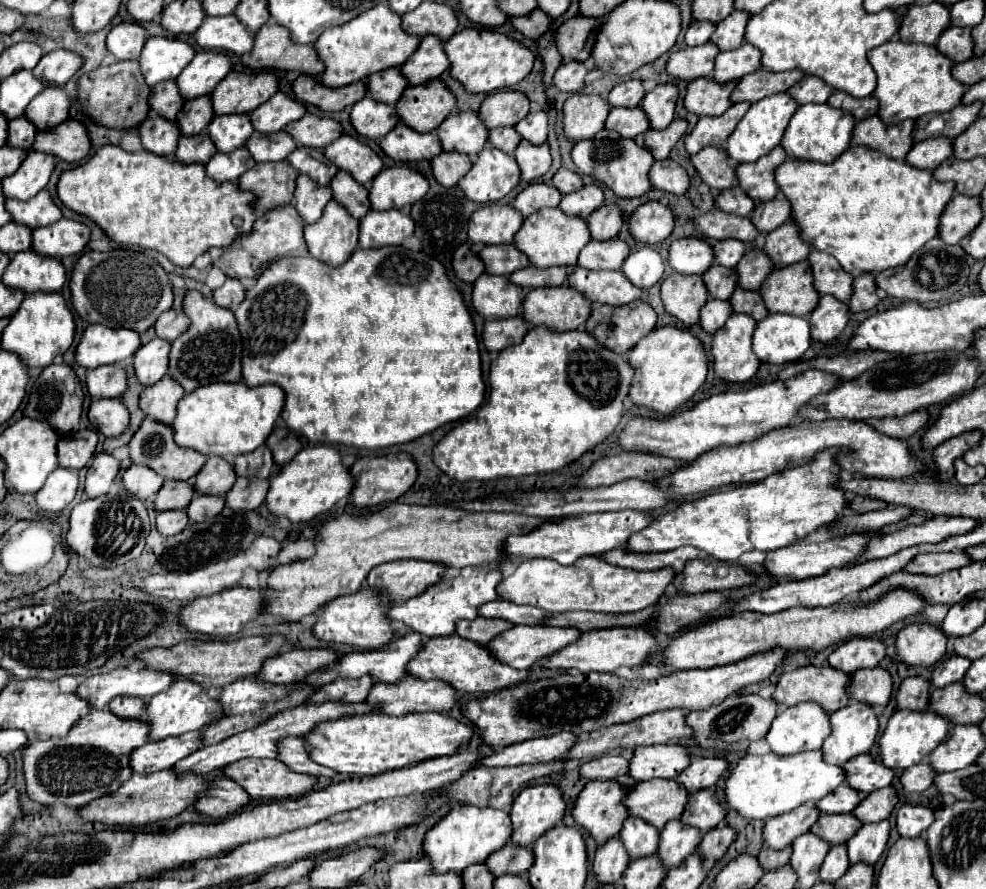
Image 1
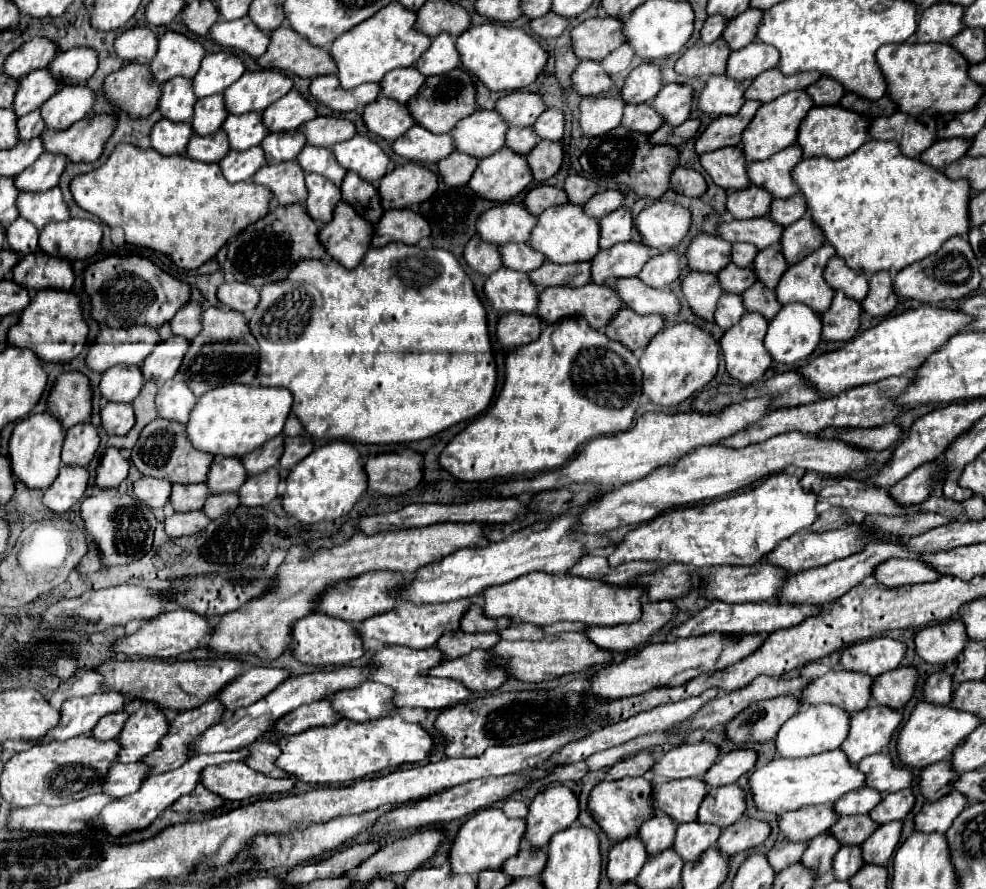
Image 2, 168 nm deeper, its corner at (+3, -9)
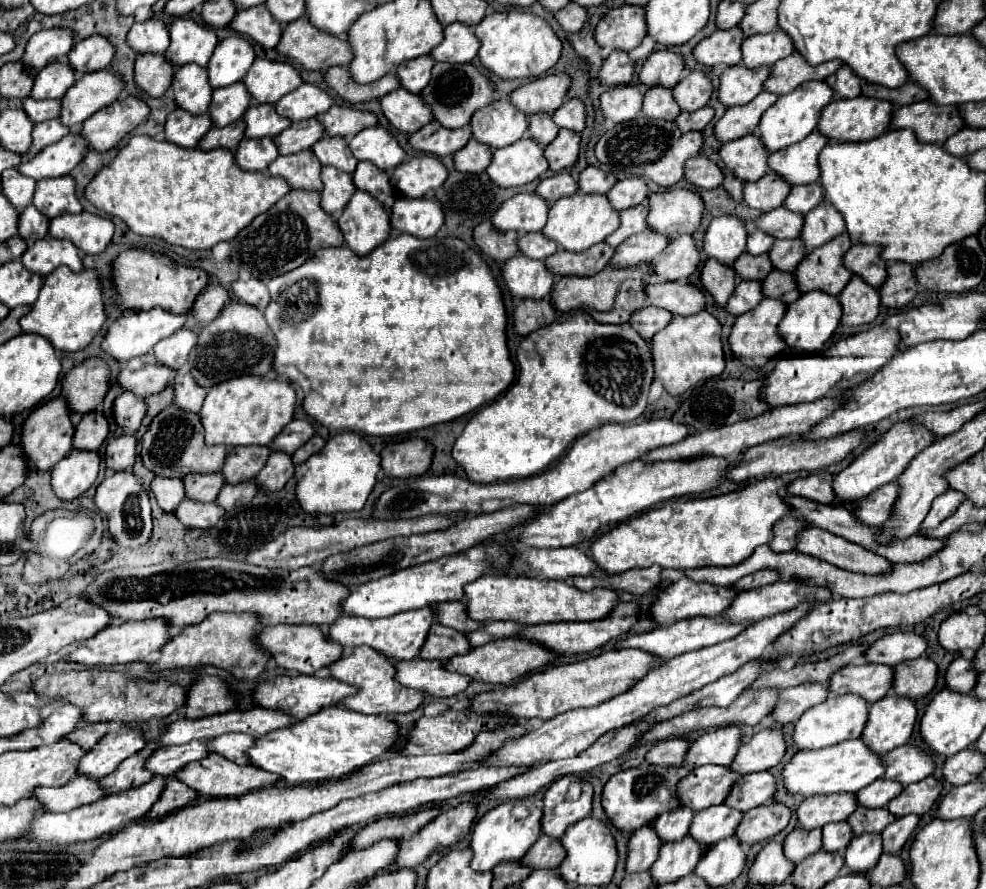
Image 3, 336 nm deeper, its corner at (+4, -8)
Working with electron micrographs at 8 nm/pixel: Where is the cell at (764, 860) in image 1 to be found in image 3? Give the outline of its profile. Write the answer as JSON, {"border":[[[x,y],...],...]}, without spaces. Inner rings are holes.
{"border":[[[796,827],[792,833],[788,833],[788,837],[784,841],[784,855],[792,863],[798,863],[804,857],[808,857],[810,853],[820,851],[820,847],[822,847],[822,831],[820,829],[804,831],[804,829]]]}

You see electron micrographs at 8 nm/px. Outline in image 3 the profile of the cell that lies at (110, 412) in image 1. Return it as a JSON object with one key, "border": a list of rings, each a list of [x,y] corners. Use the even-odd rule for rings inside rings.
{"border":[[[124,391],[116,397],[112,415],[118,427],[124,429],[124,433],[136,433],[144,415],[146,415],[146,403],[142,397],[136,397],[134,393]]]}

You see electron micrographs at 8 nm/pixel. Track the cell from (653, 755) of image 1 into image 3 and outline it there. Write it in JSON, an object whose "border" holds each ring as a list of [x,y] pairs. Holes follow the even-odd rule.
{"border":[[[736,725],[720,727],[714,731],[706,731],[694,743],[690,743],[688,753],[684,757],[684,765],[688,769],[696,769],[702,765],[730,765],[740,743],[740,729]]]}

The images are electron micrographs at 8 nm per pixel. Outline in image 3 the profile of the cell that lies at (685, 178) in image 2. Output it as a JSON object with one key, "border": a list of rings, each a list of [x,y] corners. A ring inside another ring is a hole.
{"border":[[[692,157],[686,161],[684,179],[700,189],[716,189],[722,183],[722,171],[706,157]]]}

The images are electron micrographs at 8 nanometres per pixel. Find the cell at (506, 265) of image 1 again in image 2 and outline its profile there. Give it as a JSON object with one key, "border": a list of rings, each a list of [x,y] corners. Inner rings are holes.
{"border":[[[503,244],[501,248],[501,256],[503,256],[503,266],[519,270],[519,272],[531,272],[537,270],[547,258],[545,254],[533,250],[529,244]]]}

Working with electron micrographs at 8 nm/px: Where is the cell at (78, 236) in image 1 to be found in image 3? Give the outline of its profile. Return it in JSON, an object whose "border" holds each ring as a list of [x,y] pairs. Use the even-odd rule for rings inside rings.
{"border":[[[78,213],[78,215],[60,215],[50,221],[48,235],[54,239],[72,241],[82,253],[96,255],[106,249],[114,235],[114,225],[108,217],[100,217],[94,213]]]}

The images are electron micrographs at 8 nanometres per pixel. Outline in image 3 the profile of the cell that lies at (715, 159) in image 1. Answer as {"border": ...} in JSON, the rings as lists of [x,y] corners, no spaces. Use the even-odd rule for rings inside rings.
{"border":[[[746,135],[720,147],[718,157],[740,181],[758,181],[766,173],[766,149],[758,137]]]}

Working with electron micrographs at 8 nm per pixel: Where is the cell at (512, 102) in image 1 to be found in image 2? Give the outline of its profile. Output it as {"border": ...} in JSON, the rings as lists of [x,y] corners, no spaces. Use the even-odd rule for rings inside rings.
{"border":[[[511,92],[499,98],[495,108],[513,126],[533,126],[539,114],[545,112],[543,98],[537,92]]]}

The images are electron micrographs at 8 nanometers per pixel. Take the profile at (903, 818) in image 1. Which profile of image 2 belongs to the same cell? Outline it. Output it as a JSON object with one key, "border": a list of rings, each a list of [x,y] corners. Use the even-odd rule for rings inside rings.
{"border":[[[953,790],[935,802],[927,802],[915,816],[915,830],[919,832],[947,832],[953,820],[967,808],[967,798]]]}

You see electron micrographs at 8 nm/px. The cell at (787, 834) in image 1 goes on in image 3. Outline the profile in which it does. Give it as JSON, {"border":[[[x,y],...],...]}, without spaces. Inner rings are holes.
{"border":[[[836,793],[826,797],[804,799],[796,809],[798,827],[816,829],[816,827],[824,827],[826,823],[846,821],[856,807],[858,803],[854,793]]]}

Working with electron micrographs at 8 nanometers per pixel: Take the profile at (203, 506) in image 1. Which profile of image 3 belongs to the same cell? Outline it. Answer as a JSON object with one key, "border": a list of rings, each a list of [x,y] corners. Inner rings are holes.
{"border":[[[246,481],[246,483],[238,483],[238,485],[224,485],[218,493],[216,503],[224,511],[232,511],[232,507],[250,503],[256,493],[258,493],[258,487],[254,481]]]}

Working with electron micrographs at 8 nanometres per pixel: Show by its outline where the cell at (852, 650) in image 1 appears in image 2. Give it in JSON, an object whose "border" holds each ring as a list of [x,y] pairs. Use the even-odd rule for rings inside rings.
{"border":[[[871,638],[851,644],[841,654],[841,664],[845,670],[855,670],[877,678],[883,672],[895,670],[905,658],[905,644],[895,638]]]}

